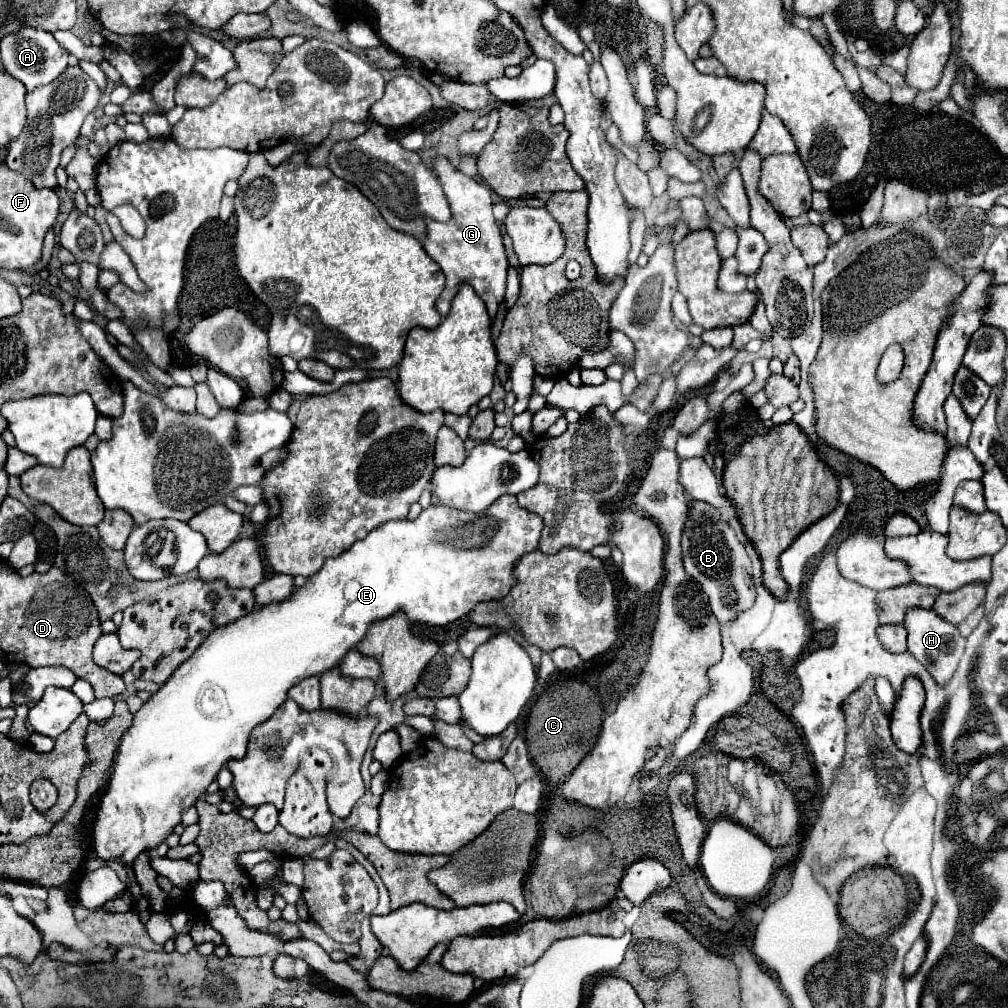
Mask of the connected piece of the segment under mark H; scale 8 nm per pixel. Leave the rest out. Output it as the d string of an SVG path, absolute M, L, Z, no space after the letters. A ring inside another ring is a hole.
M916 608L906 612L904 618L904 626L908 630L908 652L914 654L926 668L928 672L934 676L934 680L938 684L946 684L950 680L950 676L954 674L960 656L964 654L964 636L958 632L958 628L946 620L942 620L934 610L926 610L926 608Z

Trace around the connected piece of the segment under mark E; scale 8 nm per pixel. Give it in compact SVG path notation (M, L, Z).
M502 496L498 498L488 510L480 512L480 514L470 514L470 512L456 512L456 510L450 510L446 506L430 506L426 508L416 520L398 520L398 522L386 522L384 526L380 526L378 530L374 530L370 536L366 536L364 540L358 540L352 544L350 550L342 552L338 558L330 558L326 560L326 564L322 566L320 572L316 572L314 576L310 576L308 584L302 586L302 588L296 588L294 594L290 598L286 598L284 602L272 602L268 606L262 606L258 610L252 610L250 614L238 618L236 622L232 624L226 624L226 626L220 626L216 630L212 630L206 638L206 642L202 642L202 646L170 676L170 680L156 692L152 694L152 698L136 712L134 716L134 722L132 726L126 730L126 734L122 736L122 742L118 746L118 752L116 752L116 758L114 758L114 766L110 770L110 782L108 782L108 788L106 788L106 794L102 798L102 804L100 804L100 810L96 814L96 822L94 822L94 830L92 830L92 838L94 838L94 852L98 858L102 860L118 860L122 858L128 866L132 866L134 858L144 852L144 850L154 850L162 840L166 840L166 836L172 832L172 828L176 824L180 824L182 820L182 814L198 800L206 794L206 788L208 784L216 778L216 774L220 772L220 768L232 760L232 758L244 758L246 756L246 750L248 750L248 742L250 742L250 734L256 726L260 726L262 722L266 722L276 710L280 704L284 704L284 700L288 698L288 690L296 684L300 684L302 680L310 678L310 676L320 676L324 674L326 670L334 668L344 656L346 652L356 646L368 626L376 620L382 620L382 618L388 618L392 616L394 612L402 610L410 622L424 622L424 624L432 624L432 626L444 626L444 624L450 624L450 622L456 622L460 620L462 616L466 616L478 602L484 602L484 600L502 600L510 588L514 586L514 566L518 562L518 558L522 558L522 554L530 552L530 550L536 550L538 548L538 542L540 542L540 532L542 532L542 518L538 514L532 514L532 512L526 512L524 508L518 506L516 498L514 496Z

